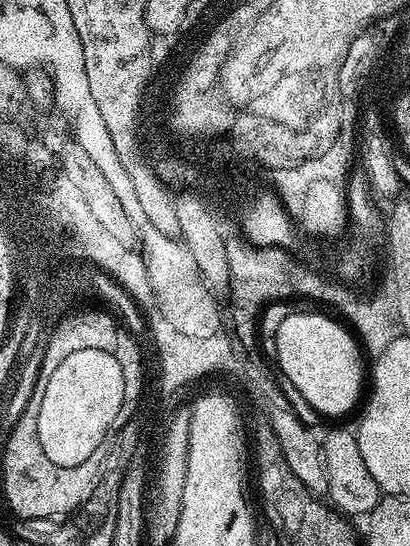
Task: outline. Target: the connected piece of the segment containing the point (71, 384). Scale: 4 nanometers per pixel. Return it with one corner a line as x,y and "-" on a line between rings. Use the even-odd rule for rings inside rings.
89,345
85,350
71,354
51,375
50,381
46,384
42,405
36,410
36,436
42,445
42,453
46,453
46,457
54,461
54,465
63,467
82,465
82,461
86,461
90,453
101,447
102,439
106,437
114,417
121,413
125,386
124,368
113,352

